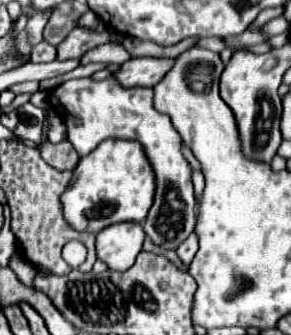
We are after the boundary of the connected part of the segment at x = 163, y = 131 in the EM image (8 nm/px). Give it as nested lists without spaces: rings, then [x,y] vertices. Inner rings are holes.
[[[70,79],[58,85],[48,99],[64,123],[68,119],[68,141],[74,145],[80,157],[94,151],[106,139],[128,139],[142,145],[156,175],[154,205],[144,221],[144,231],[156,245],[176,249],[194,231],[196,225],[192,167],[182,153],[182,137],[174,129],[170,117],[154,109],[152,89],[124,89],[112,79]]]

